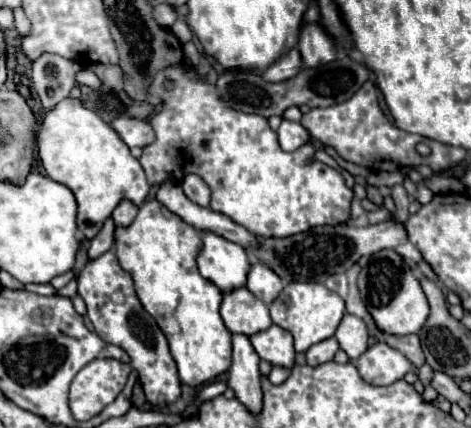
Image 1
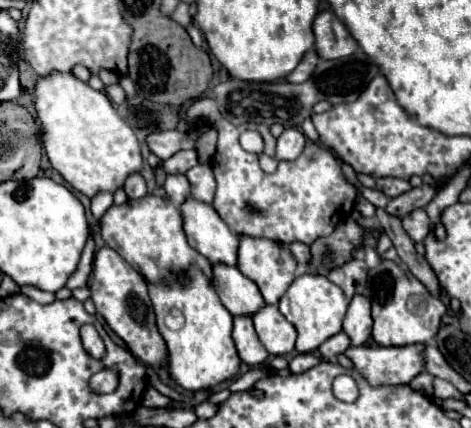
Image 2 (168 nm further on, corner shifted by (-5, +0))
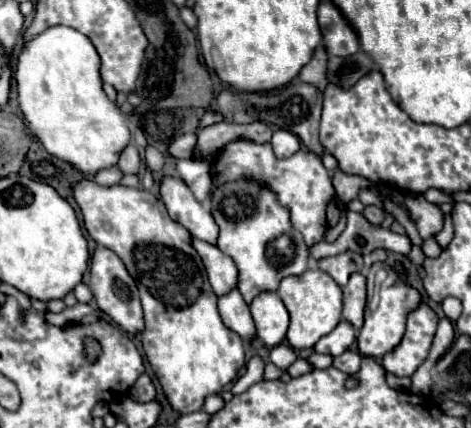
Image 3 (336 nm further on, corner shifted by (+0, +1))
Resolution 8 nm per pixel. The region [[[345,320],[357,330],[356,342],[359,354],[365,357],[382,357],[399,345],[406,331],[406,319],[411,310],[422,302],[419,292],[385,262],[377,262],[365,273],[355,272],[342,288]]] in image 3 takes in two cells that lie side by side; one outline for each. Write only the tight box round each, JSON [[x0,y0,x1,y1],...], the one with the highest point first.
[[357,262,422,357],[342,272,366,330]]

